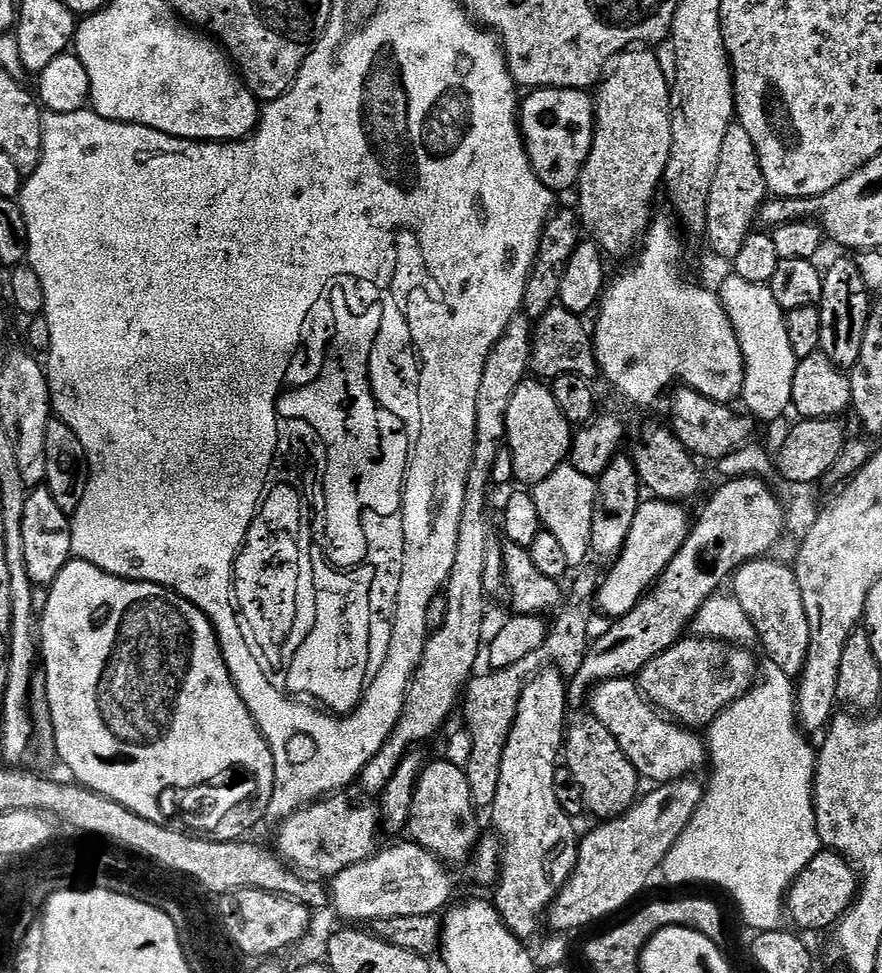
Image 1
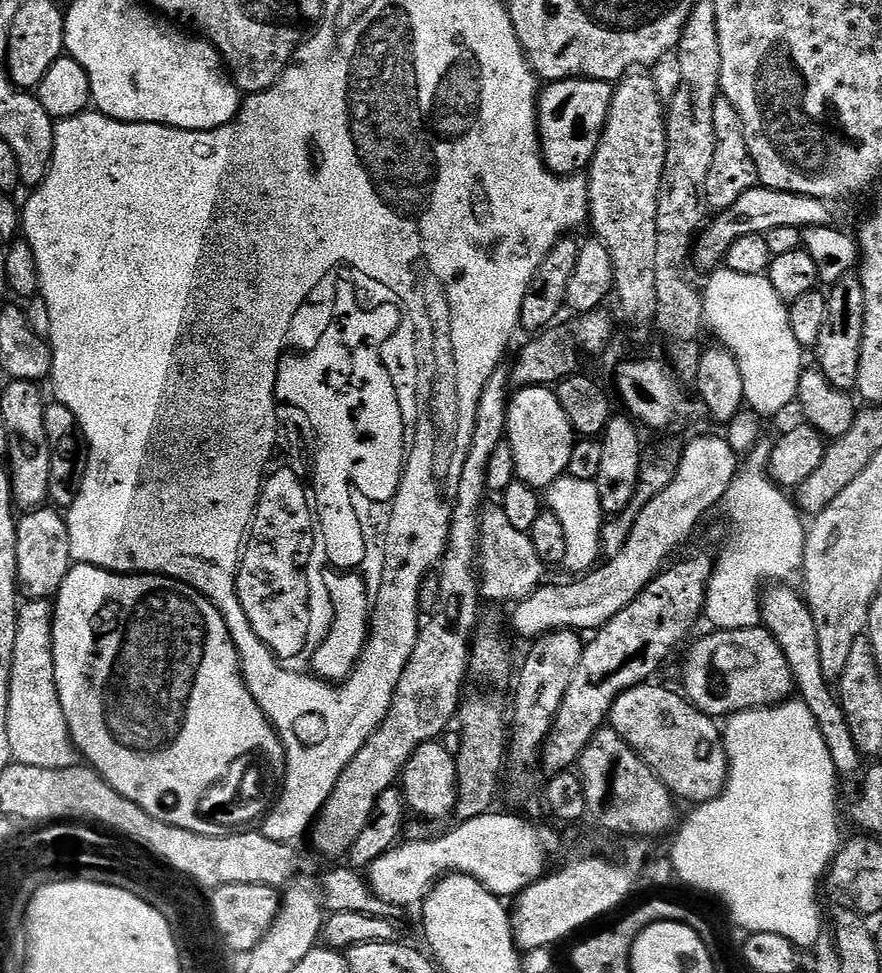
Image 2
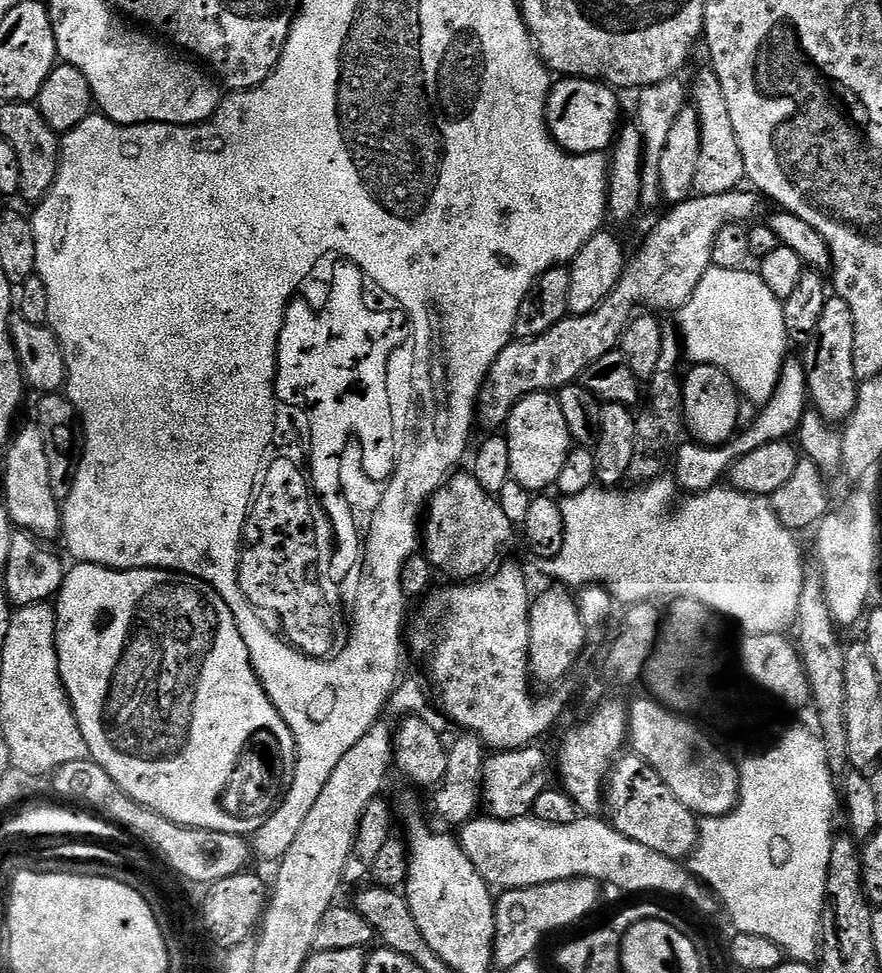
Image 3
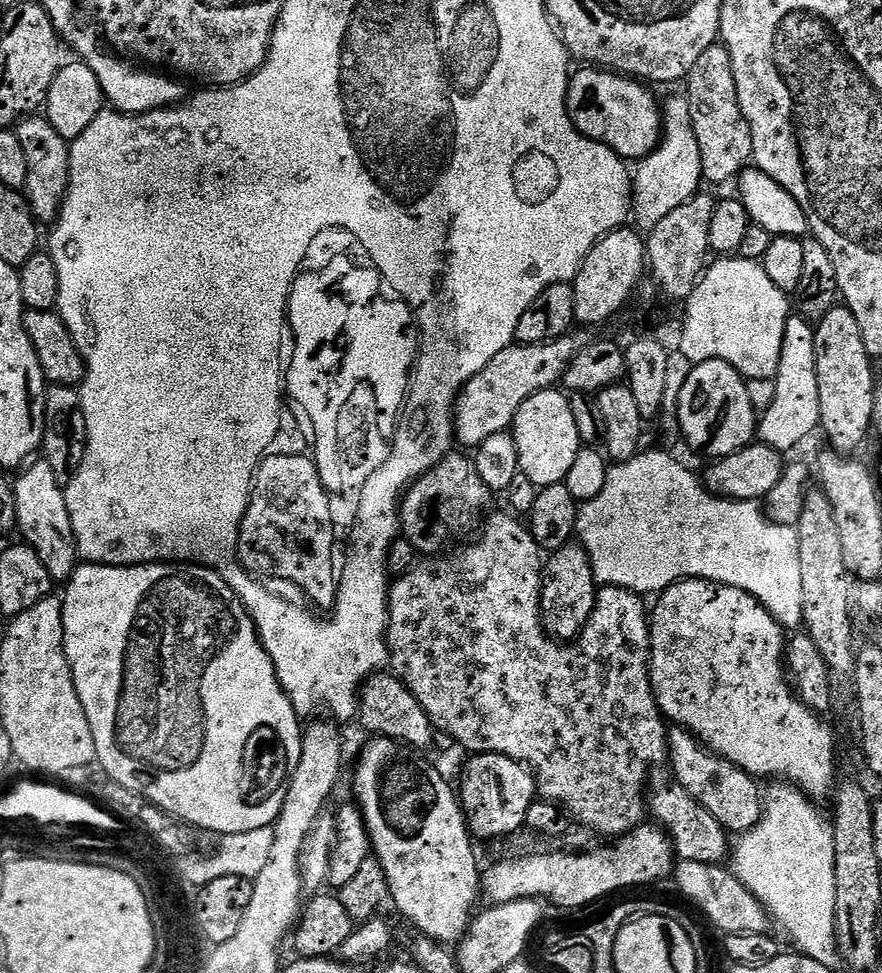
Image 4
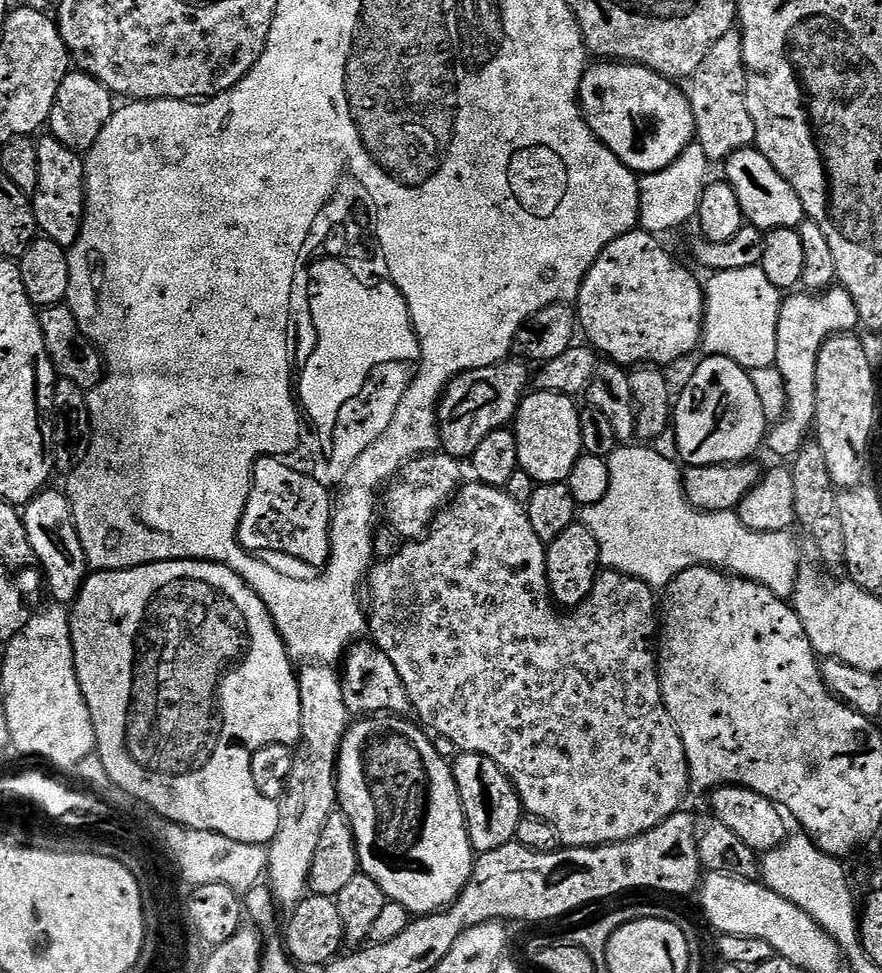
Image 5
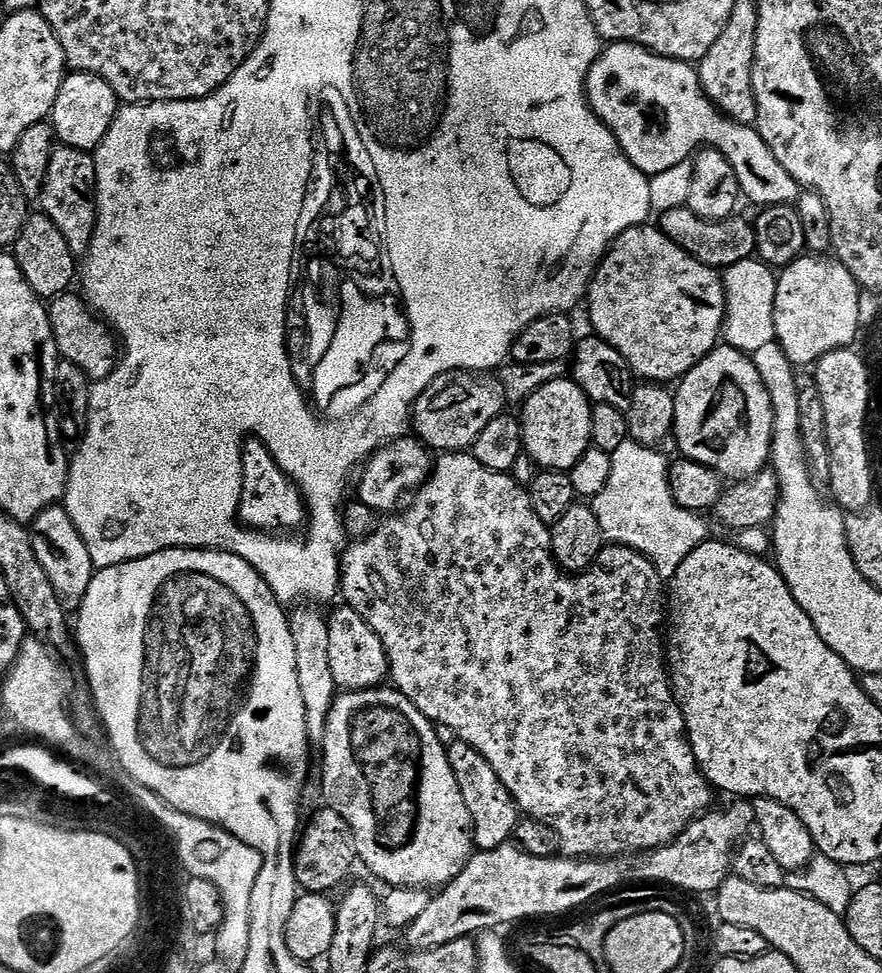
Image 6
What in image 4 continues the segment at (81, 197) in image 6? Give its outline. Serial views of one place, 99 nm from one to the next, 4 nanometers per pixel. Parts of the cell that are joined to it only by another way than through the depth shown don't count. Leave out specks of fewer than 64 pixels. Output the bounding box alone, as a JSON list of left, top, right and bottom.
[14,114,70,226]

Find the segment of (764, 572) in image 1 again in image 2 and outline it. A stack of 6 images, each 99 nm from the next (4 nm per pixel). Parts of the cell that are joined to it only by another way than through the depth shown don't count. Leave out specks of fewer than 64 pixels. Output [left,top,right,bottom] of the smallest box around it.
[760,586,862,780]

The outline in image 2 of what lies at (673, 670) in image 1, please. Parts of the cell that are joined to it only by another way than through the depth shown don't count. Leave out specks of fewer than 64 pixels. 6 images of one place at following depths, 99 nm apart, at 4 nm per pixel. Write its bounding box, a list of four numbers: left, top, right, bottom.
[680,626,793,718]

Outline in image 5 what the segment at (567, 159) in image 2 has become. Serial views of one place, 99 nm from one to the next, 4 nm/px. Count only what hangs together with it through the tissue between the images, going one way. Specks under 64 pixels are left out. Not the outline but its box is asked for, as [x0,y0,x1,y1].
[580,62,696,174]

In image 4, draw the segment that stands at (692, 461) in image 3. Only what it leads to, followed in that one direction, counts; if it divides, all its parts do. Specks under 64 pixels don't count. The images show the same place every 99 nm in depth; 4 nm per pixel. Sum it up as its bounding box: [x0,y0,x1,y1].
[757,316,821,454]

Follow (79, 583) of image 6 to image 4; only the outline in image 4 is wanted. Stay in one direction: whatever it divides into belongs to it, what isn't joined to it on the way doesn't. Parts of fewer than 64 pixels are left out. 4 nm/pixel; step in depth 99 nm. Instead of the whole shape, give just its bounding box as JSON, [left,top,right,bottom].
[14,458,78,582]

